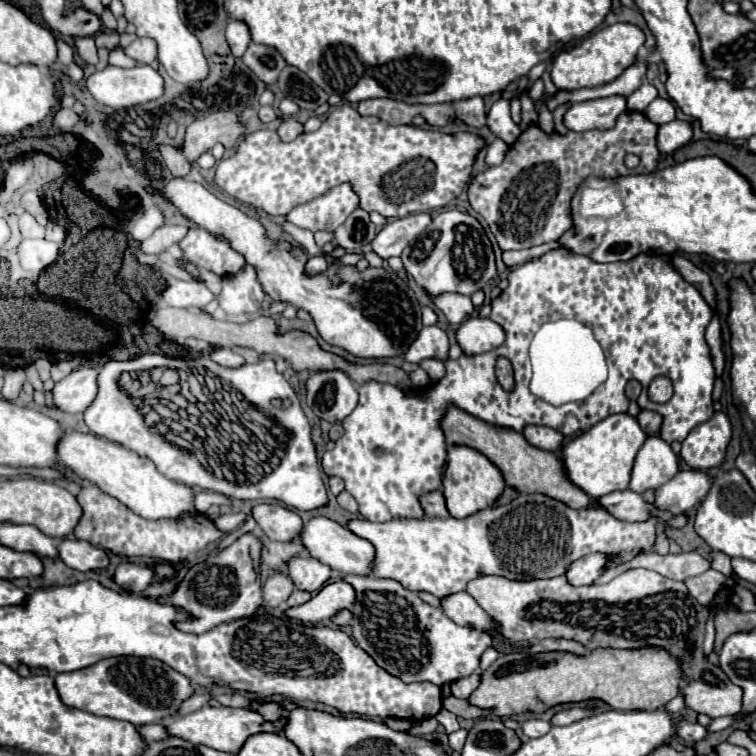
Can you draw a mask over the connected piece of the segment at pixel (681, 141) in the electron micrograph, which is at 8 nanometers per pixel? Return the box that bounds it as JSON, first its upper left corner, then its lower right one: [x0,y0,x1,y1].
[657,120,693,160]

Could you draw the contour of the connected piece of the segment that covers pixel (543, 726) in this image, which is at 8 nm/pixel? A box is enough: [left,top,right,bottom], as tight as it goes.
[521,720,551,738]

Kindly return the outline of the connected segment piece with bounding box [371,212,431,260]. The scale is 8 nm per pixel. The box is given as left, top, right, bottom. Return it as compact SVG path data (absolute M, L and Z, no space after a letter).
M427 212L393 218L381 228L377 238L371 242L371 248L383 260L389 260L391 256L401 256L403 248L415 236L419 236L419 232L423 232L423 228L427 228L429 224L431 224L431 216Z

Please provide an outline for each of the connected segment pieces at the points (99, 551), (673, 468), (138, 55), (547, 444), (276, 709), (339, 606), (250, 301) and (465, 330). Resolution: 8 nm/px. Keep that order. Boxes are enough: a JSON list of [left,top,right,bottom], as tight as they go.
[[59,540,109,572],[629,436,679,494],[125,38,157,64],[523,426,565,452],[253,702,283,722],[287,580,355,624],[217,264,265,314],[457,316,505,354]]

